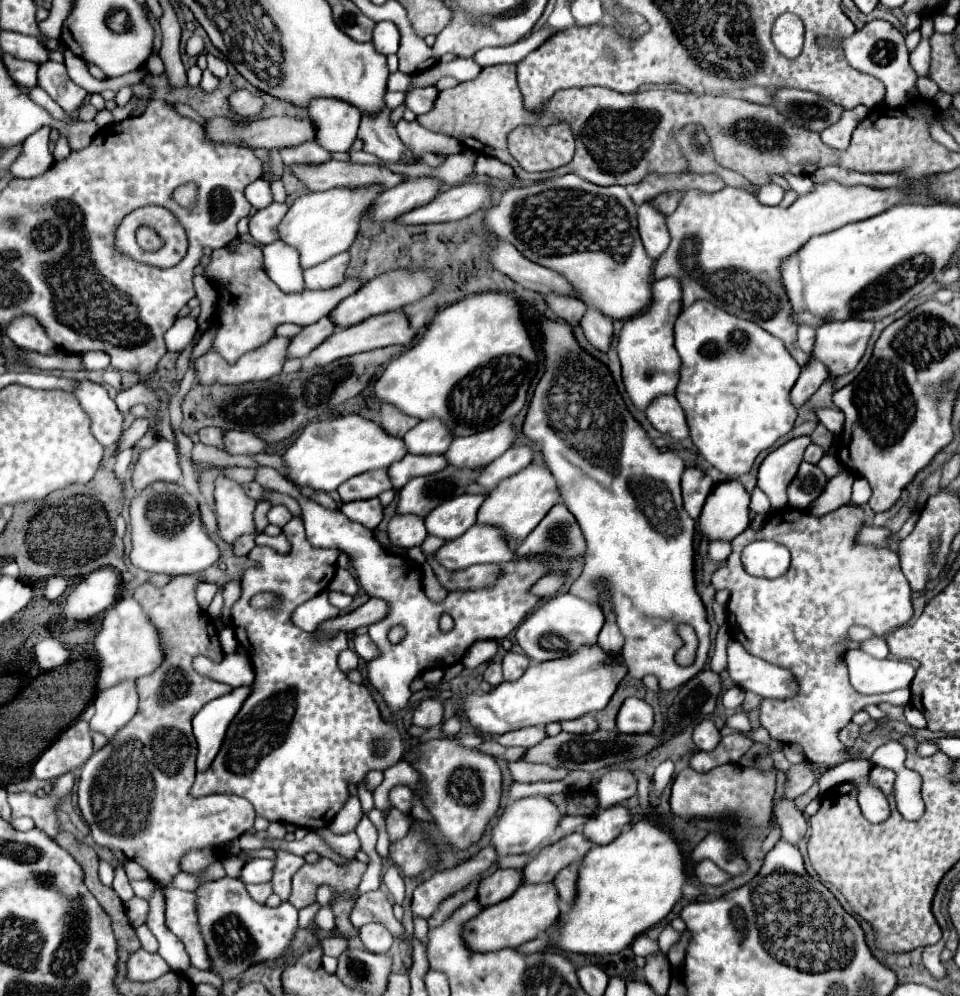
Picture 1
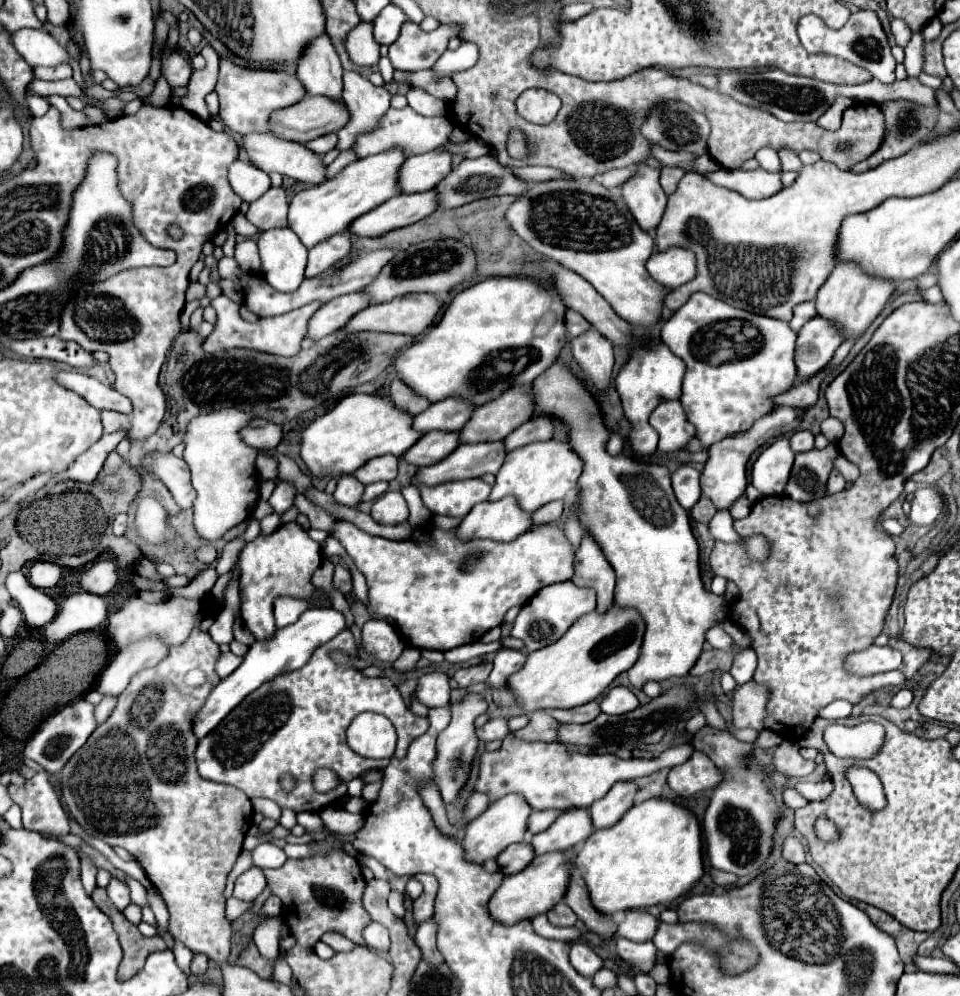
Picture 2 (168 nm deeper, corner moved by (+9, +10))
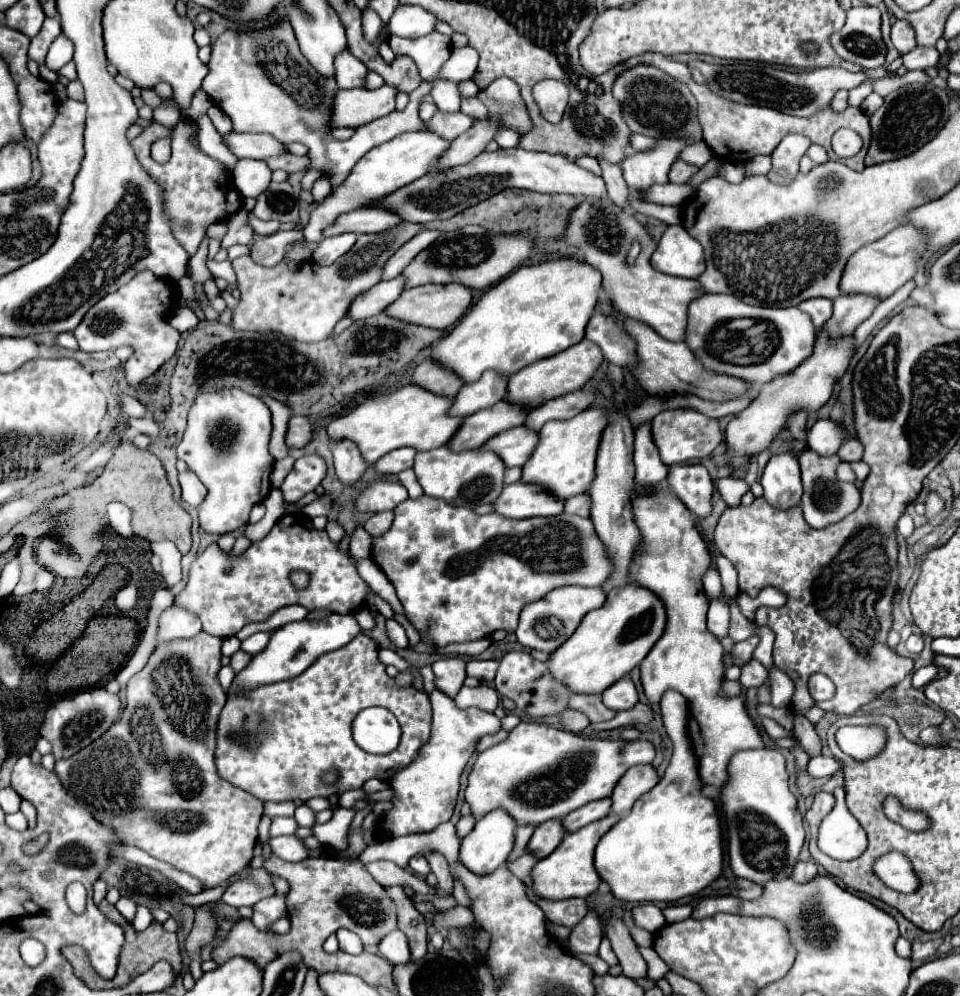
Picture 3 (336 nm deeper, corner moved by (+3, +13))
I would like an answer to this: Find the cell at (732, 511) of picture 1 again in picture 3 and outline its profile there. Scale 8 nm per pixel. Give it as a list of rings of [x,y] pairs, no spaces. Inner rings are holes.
[[[821,331],[813,345],[813,353],[805,359],[805,363],[801,363],[793,371],[789,371],[785,375],[777,375],[773,381],[761,385],[761,393],[725,429],[725,441],[729,445],[729,451],[727,451],[729,465],[739,467],[751,455],[763,451],[773,441],[773,437],[779,433],[779,429],[787,425],[789,413],[793,413],[797,409],[817,411],[819,407],[823,407],[833,393],[833,385],[847,371],[853,351],[855,351],[855,337],[829,339],[829,335],[825,331]]]

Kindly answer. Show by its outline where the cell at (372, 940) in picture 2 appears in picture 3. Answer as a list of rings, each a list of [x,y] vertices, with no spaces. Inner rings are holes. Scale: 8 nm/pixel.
[[[397,929],[391,931],[381,943],[379,943],[379,951],[381,955],[393,963],[393,965],[401,965],[401,963],[409,963],[411,955],[409,955],[409,943],[407,937]]]

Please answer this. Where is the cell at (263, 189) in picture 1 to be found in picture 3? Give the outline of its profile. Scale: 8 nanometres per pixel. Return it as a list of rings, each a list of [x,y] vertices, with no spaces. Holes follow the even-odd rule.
[[[239,159],[235,171],[233,171],[233,183],[237,191],[253,191],[253,197],[261,195],[265,187],[269,187],[271,181],[271,169],[265,161],[253,161],[253,159]]]

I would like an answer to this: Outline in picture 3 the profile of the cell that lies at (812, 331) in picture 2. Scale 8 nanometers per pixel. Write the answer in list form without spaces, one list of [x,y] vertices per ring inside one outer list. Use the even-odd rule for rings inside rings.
[[[839,295],[833,307],[833,319],[821,327],[827,331],[833,339],[841,335],[853,335],[855,327],[871,317],[875,307],[881,303],[879,297],[873,295]]]

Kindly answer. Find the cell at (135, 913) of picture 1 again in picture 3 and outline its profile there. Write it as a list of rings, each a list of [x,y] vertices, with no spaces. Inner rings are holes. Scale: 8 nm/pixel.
[[[137,907],[137,915],[133,919],[133,929],[139,933],[139,931],[145,931],[153,921],[153,915],[147,907]]]

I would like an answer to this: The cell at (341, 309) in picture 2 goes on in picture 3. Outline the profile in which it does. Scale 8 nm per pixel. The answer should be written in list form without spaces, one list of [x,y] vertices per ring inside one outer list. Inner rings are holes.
[[[399,275],[395,279],[389,279],[389,281],[381,281],[381,283],[377,283],[377,287],[371,287],[369,291],[365,291],[365,295],[359,295],[353,301],[353,307],[349,309],[349,317],[353,317],[353,319],[367,319],[367,317],[379,315],[405,289],[407,289],[407,279],[403,275]]]

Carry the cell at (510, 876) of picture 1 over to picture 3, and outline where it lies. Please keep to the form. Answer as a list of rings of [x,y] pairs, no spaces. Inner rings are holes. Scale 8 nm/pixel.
[[[549,819],[549,823],[535,827],[535,833],[527,845],[527,851],[537,855],[539,859],[545,859],[547,855],[551,855],[557,849],[557,845],[563,841],[563,837],[565,837],[565,827],[563,827],[561,819]]]

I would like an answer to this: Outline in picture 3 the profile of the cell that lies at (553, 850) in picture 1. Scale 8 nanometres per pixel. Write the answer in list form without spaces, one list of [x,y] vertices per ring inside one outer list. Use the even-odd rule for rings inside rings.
[[[605,797],[605,799],[597,799],[597,803],[587,803],[585,807],[579,807],[577,811],[571,811],[569,815],[565,815],[563,819],[563,825],[567,829],[567,833],[573,833],[601,817],[605,817],[611,809],[611,797]]]

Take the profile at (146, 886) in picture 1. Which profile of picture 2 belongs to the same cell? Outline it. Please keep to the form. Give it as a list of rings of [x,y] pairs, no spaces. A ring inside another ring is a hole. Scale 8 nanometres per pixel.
[[[147,890],[147,902],[149,902],[149,906],[157,918],[157,924],[167,932],[167,908],[165,908],[163,900],[157,894],[153,894],[151,890]]]

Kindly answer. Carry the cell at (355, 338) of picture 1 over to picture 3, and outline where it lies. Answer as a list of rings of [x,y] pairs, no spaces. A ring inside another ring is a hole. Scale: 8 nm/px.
[[[461,283],[421,285],[421,287],[405,289],[401,293],[401,297],[387,307],[387,315],[405,319],[407,323],[421,323],[421,325],[433,327],[433,329],[447,329],[465,315],[465,311],[471,307],[471,301],[473,301],[473,289],[465,287]]]

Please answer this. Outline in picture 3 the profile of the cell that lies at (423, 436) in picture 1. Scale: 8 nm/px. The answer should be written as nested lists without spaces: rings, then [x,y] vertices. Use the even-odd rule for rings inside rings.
[[[487,371],[479,381],[463,385],[455,397],[451,415],[467,417],[467,415],[473,415],[473,413],[501,401],[507,393],[507,381],[509,381],[509,377],[505,377],[497,371]]]

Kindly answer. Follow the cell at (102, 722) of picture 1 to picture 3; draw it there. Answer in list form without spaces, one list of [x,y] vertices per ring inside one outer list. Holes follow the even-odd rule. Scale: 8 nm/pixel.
[[[175,585],[171,587],[171,595],[173,595],[173,603],[163,611],[161,619],[159,619],[159,633],[157,633],[157,645],[163,641],[173,641],[173,639],[187,639],[193,637],[201,631],[201,621],[195,613],[183,609],[175,599],[181,593],[183,585]]]

